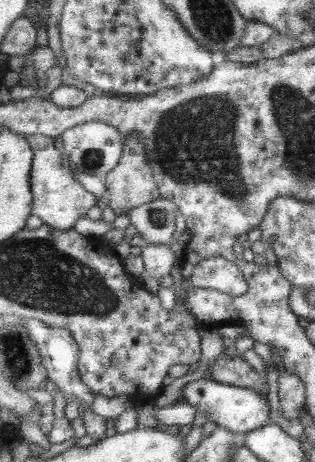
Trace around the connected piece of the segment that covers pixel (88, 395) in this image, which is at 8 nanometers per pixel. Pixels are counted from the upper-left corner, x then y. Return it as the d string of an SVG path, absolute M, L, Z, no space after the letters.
M35 318L24 319L23 325L28 329L30 338L39 347L49 380L56 384L64 396L73 395L82 401L84 407L90 406L96 400L97 394L82 380L79 371L81 350L73 334L66 328L48 326Z

